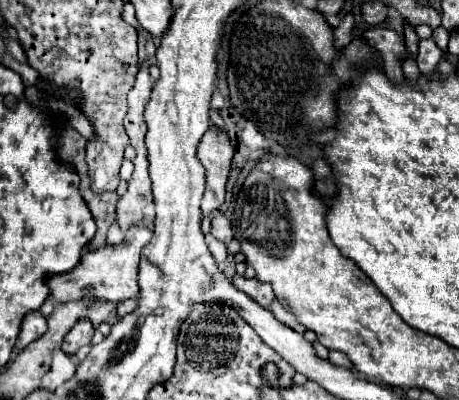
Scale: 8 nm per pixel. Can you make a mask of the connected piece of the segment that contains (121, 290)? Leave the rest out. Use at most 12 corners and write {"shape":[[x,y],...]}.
{"shape":[[131,227],[117,247],[88,251],[47,285],[59,303],[95,287],[107,301],[137,297],[141,249],[153,231]]}

